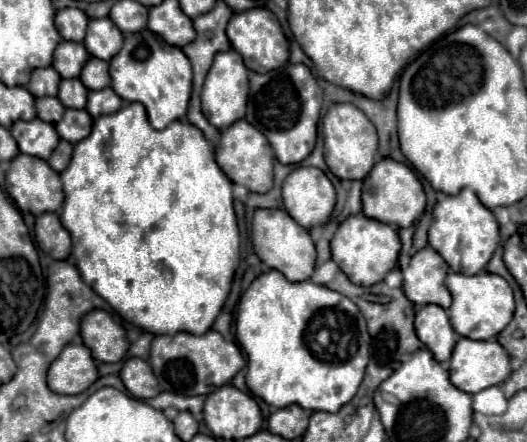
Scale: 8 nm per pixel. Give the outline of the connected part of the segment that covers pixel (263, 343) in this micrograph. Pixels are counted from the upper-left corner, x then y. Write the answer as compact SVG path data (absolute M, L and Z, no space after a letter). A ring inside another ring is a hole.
M274 269L256 277L246 289L246 293L240 297L236 317L236 339L248 355L248 389L256 397L278 409L286 405L300 405L302 409L310 411L336 413L356 395L364 377L364 369L368 365L370 335L360 309L338 291L332 291L324 285L316 285L312 281L286 281L286 277L282 277L282 273ZM322 329L330 333L330 347L322 347L316 339L316 333L320 335Z

